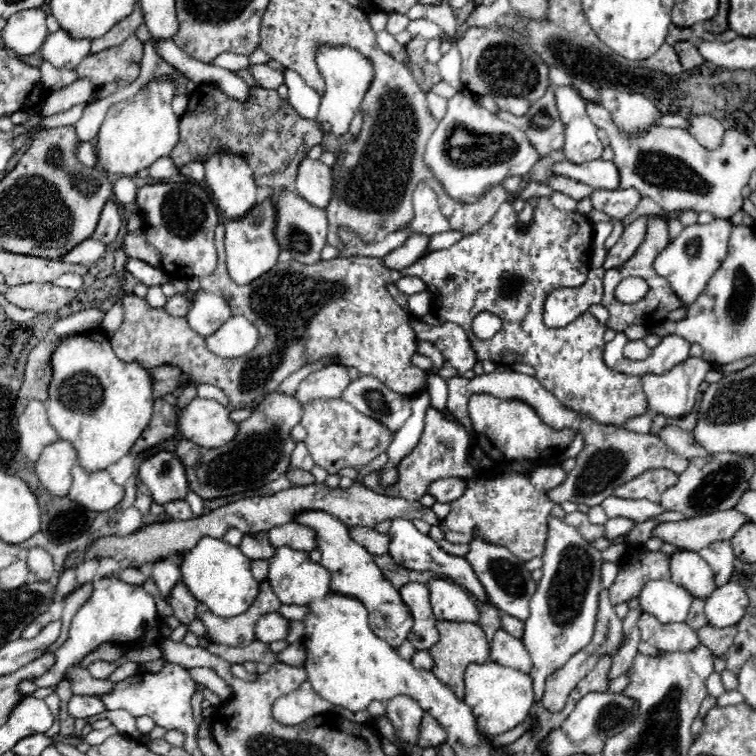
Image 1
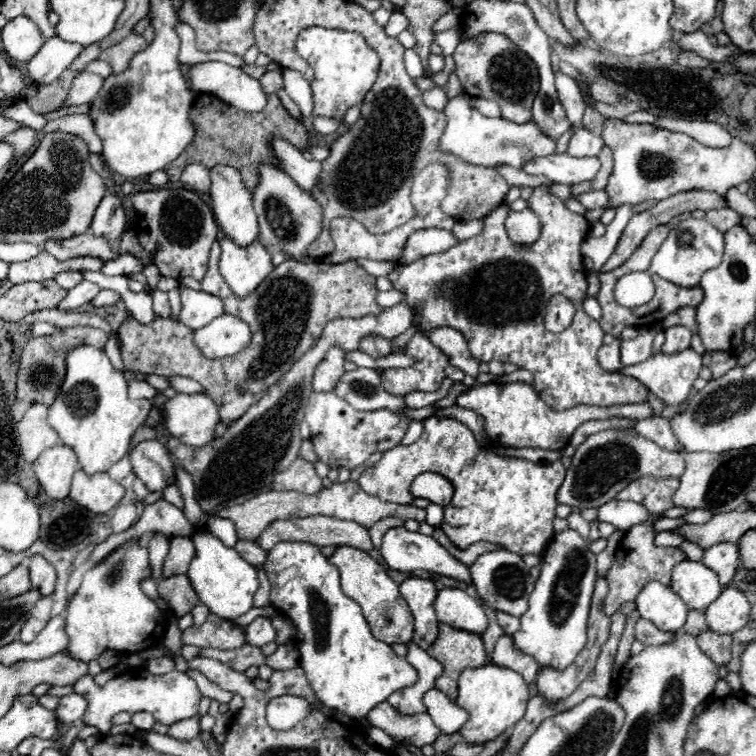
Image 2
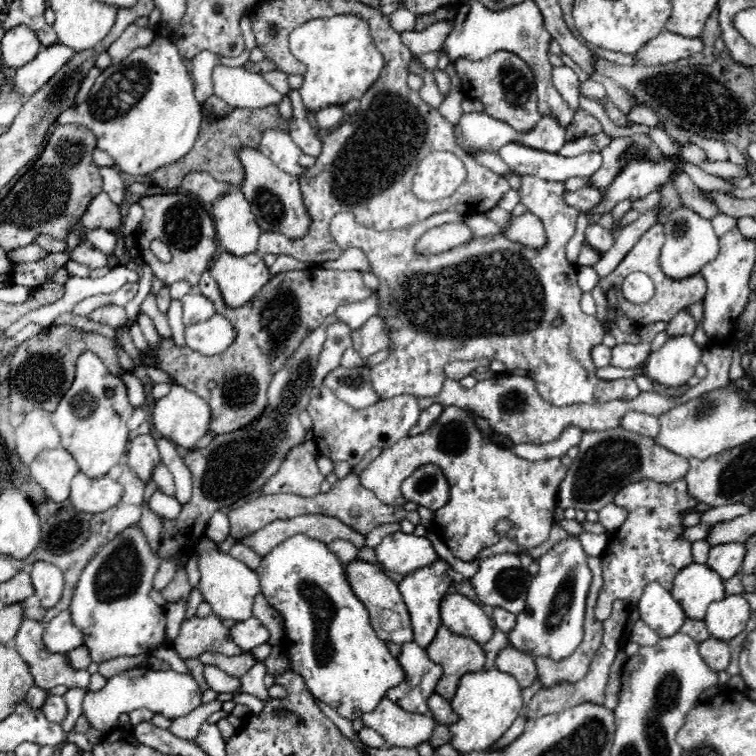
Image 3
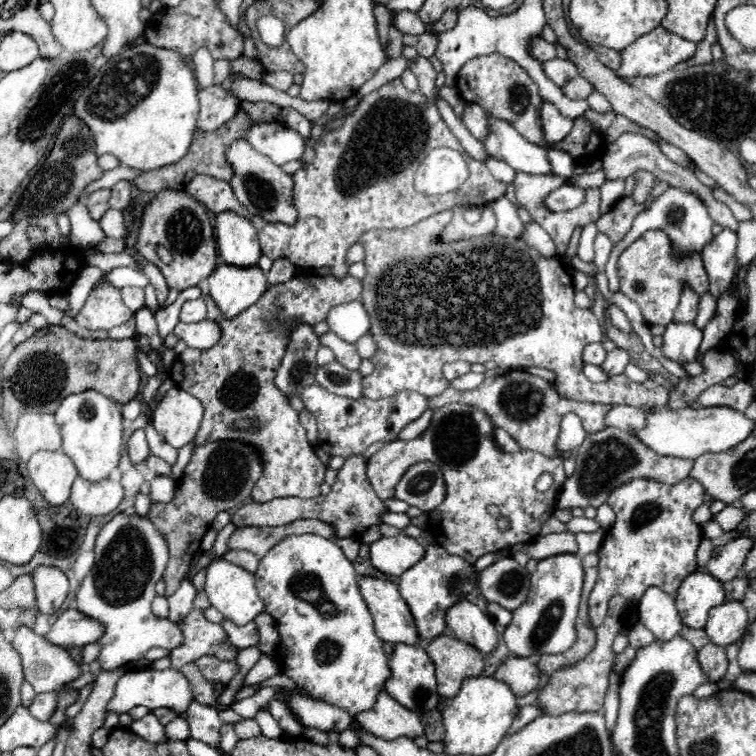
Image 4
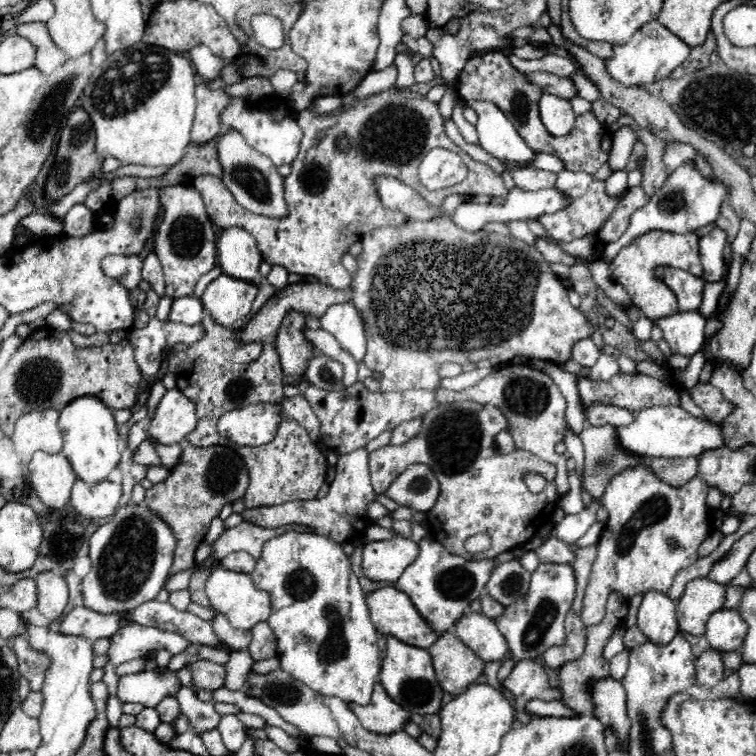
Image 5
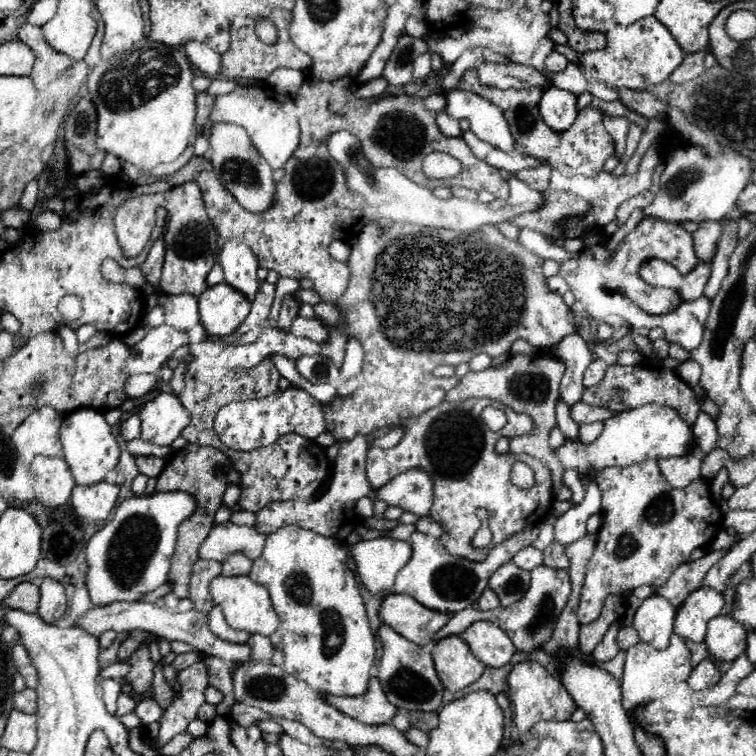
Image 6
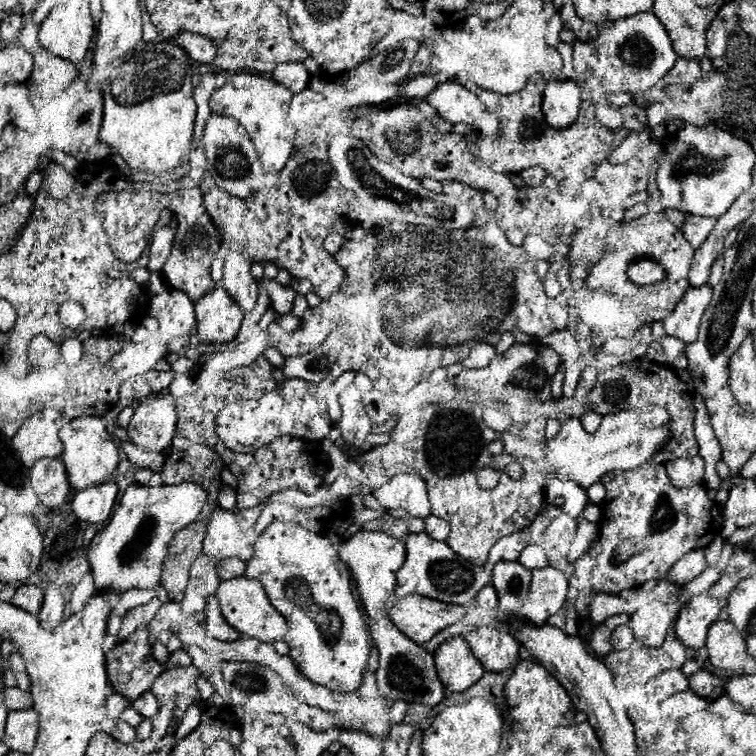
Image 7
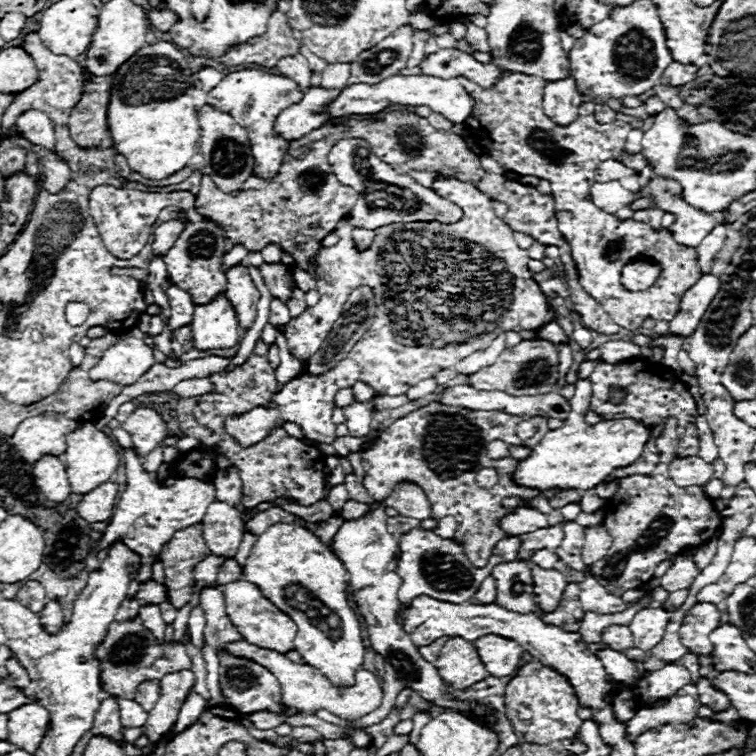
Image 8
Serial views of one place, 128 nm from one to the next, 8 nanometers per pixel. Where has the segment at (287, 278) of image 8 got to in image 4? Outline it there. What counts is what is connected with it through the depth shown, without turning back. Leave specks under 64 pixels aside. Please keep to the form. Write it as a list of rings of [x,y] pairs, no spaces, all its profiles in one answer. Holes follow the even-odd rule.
[[[296,324],[290,332],[290,342],[286,354],[276,372],[276,388],[282,390],[288,398],[300,396],[302,388],[314,384],[314,374],[310,368],[316,368],[316,350],[320,348],[318,336],[308,324]]]

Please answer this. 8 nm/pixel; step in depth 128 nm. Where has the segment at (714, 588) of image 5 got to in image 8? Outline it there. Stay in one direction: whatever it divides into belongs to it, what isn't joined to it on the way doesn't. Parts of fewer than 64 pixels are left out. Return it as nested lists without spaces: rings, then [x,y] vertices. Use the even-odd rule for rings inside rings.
[[[694,604],[680,628],[682,644],[698,656],[708,656],[714,650],[710,642],[710,632],[720,624],[720,612],[714,604]]]

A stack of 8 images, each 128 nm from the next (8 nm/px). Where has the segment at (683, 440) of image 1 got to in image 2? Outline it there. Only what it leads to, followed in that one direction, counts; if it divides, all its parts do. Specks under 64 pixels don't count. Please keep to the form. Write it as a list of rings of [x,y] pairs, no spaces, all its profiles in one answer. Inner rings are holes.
[[[650,416],[650,418],[642,418],[642,420],[634,420],[634,432],[638,432],[640,436],[656,442],[660,448],[666,448],[666,450],[674,450],[674,452],[680,452],[678,448],[678,442],[670,430],[670,422],[662,416]]]

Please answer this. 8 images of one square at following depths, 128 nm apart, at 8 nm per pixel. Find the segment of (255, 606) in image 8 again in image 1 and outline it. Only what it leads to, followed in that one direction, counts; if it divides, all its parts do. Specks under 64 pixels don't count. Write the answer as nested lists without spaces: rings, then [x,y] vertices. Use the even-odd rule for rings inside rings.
[[[204,536],[184,558],[180,566],[182,582],[190,588],[192,596],[208,606],[210,612],[222,618],[232,618],[244,614],[258,596],[258,582],[252,576],[250,560],[236,548],[226,544],[224,540]]]

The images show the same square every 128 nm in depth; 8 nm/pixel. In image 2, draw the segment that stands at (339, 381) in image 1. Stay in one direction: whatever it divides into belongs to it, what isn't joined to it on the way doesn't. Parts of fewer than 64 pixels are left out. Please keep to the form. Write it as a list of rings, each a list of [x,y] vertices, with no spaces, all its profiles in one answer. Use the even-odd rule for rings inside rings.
[[[332,346],[326,352],[322,362],[314,370],[314,378],[312,378],[314,392],[332,392],[334,390],[336,380],[340,380],[342,372],[344,372],[344,354],[346,352],[338,346]]]

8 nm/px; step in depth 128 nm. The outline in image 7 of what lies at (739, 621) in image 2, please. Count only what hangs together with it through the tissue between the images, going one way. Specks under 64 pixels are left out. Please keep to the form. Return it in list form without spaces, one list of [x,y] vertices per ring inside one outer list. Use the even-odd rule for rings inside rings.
[[[716,620],[708,628],[706,650],[712,666],[730,670],[738,670],[748,656],[746,640],[730,620]]]

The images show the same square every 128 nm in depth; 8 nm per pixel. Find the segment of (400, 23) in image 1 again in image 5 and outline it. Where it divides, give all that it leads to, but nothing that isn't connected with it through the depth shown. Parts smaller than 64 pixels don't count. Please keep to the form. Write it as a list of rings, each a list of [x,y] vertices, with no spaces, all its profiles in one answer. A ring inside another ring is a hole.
[[[412,14],[406,20],[402,20],[402,32],[412,38],[422,38],[430,30],[428,20],[424,14]]]

